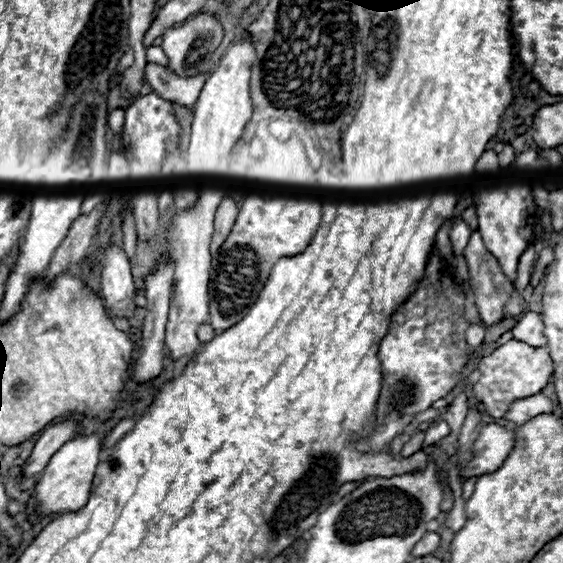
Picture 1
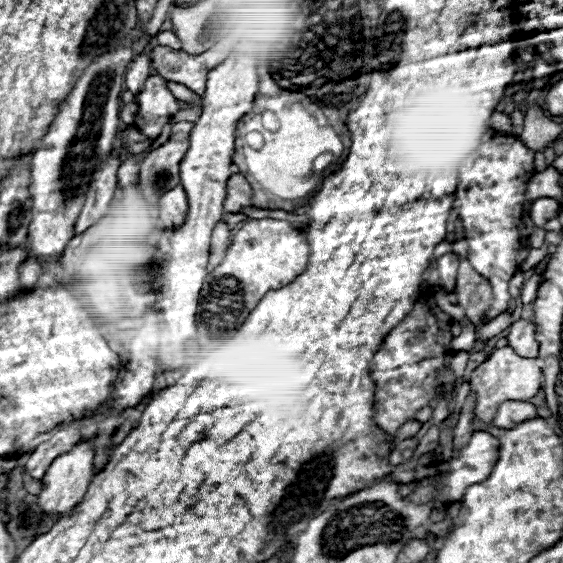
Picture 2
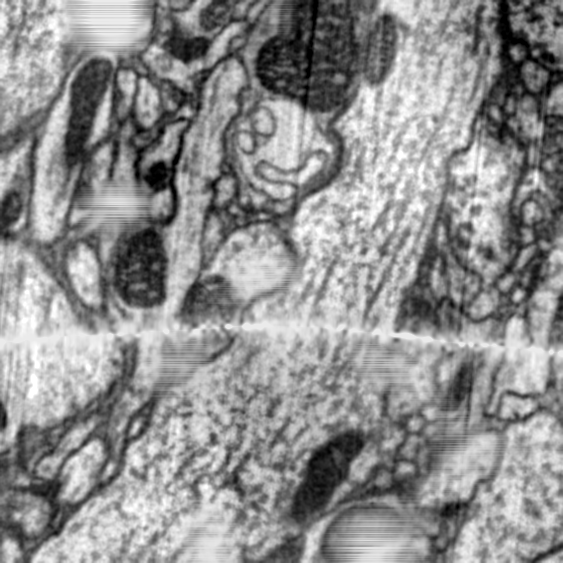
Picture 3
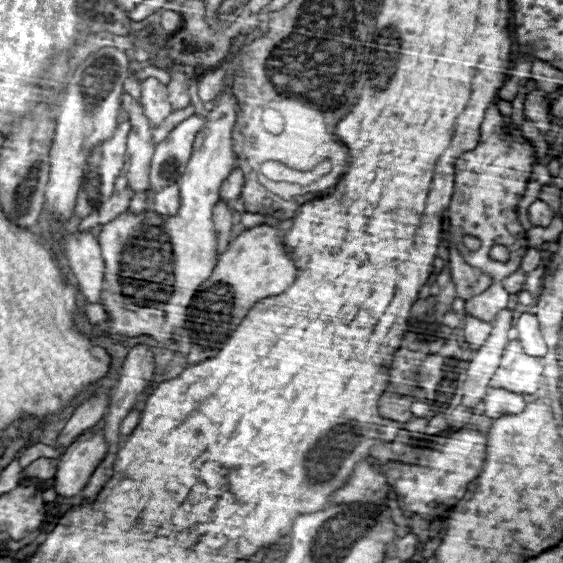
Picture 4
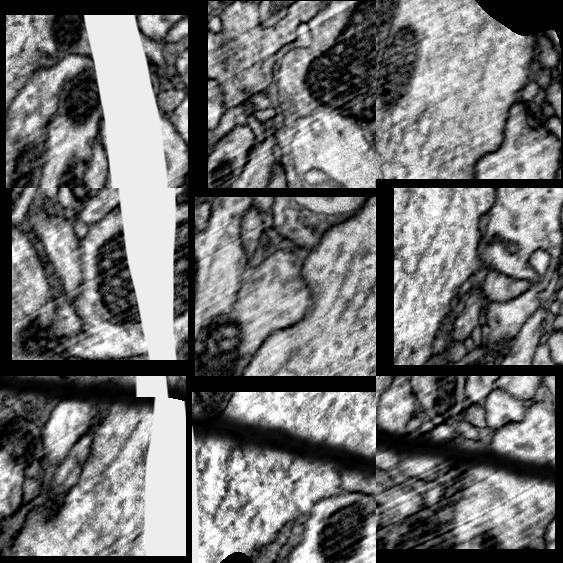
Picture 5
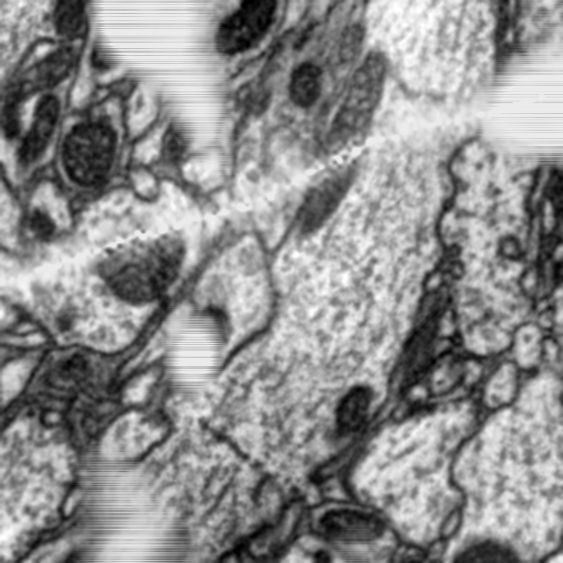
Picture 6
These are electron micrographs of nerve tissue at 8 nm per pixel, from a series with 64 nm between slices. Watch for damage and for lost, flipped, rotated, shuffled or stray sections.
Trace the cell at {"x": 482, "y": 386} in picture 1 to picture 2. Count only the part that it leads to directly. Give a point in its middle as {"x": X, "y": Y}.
{"x": 506, "y": 376}

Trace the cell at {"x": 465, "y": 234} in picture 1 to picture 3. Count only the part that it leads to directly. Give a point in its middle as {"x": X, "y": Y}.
{"x": 437, "y": 277}

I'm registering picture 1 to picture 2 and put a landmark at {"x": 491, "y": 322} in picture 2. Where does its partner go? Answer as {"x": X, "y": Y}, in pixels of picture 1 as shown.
{"x": 500, "y": 308}

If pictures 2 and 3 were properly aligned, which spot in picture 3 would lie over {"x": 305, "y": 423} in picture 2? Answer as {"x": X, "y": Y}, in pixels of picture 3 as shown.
{"x": 313, "y": 423}

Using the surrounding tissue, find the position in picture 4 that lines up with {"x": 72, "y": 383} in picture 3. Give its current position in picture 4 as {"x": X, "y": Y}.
{"x": 64, "y": 383}

